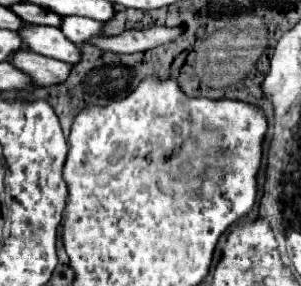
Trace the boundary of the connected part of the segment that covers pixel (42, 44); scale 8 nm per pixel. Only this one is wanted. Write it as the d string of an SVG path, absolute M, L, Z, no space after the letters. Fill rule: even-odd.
M25 24L25 30L21 30L19 34L29 44L29 48L37 54L63 60L67 64L77 64L83 56L79 46L73 44L59 28Z

